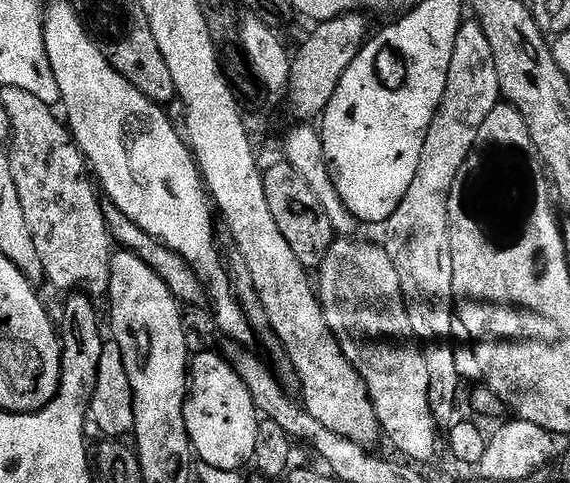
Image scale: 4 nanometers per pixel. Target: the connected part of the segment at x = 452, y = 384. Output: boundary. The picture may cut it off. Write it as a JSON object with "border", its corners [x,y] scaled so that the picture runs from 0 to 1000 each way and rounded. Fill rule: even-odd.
{"border":[[[816,43],[809,48],[804,77],[796,85],[789,151],[782,151],[782,193],[775,193],[775,209],[761,234],[761,251],[754,251],[747,300],[740,300],[740,333],[733,333],[733,358],[726,358],[726,375],[719,375],[719,391],[712,391],[712,408],[705,408],[705,424],[698,424],[698,433],[691,433],[688,447],[670,464],[670,509],[684,540],[691,540],[691,557],[705,590],[712,648],[719,656],[719,681],[726,681],[732,704],[742,712],[747,774],[754,778],[754,855],[772,888],[791,886],[793,878],[802,874],[800,832],[807,826],[811,799],[798,745],[804,727],[798,716],[791,718],[796,658],[796,532],[789,532],[786,410],[796,385],[796,366],[804,366],[804,350],[811,350],[811,342],[823,335],[821,319],[826,317],[828,302],[837,302],[840,267],[851,257],[860,230],[879,211],[874,141],[867,135],[867,101],[860,101],[860,83],[846,64],[842,48]]]}

